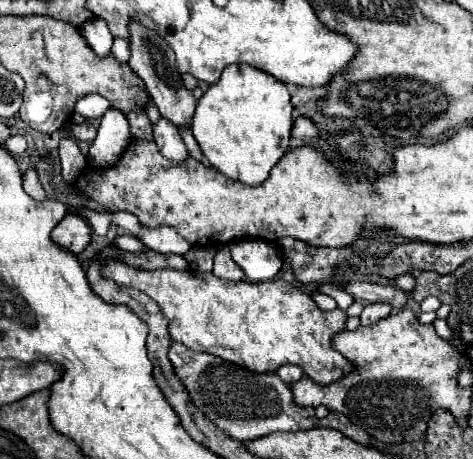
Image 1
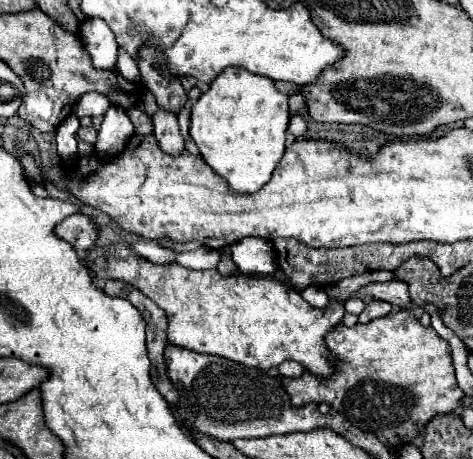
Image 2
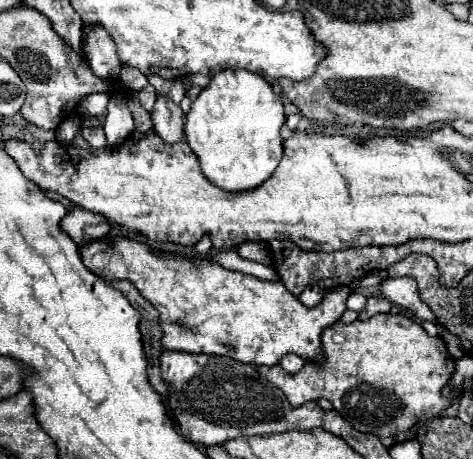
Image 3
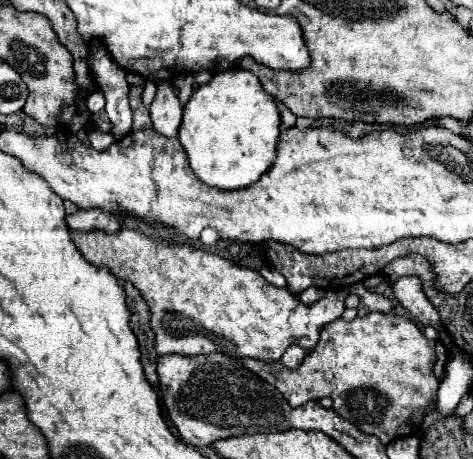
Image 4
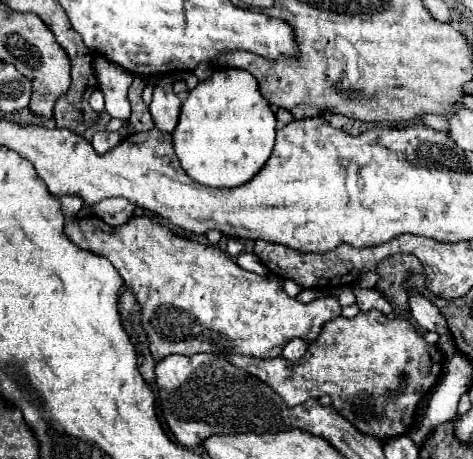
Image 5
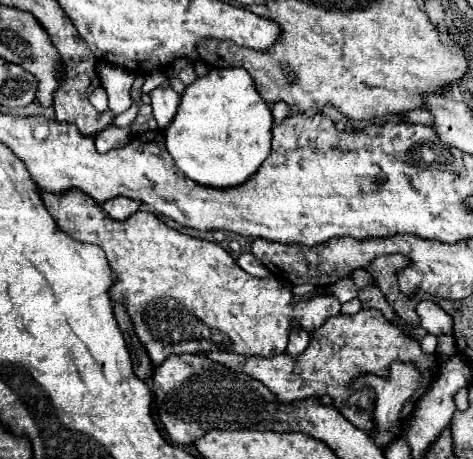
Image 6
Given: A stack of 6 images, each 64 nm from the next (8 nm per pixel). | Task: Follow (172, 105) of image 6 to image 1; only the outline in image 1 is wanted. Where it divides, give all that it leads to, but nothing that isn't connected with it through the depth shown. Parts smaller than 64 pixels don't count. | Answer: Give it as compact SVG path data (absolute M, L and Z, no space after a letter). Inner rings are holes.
M164 118L154 124L154 142L158 144L162 156L172 162L184 162L188 158L188 150L182 142L182 136L178 134L178 128L168 124Z

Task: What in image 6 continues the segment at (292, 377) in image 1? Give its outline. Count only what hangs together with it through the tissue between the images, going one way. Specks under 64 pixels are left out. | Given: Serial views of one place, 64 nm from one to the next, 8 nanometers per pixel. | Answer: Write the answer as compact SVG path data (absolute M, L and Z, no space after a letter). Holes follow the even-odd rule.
M298 328L298 330L292 330L292 332L290 332L290 340L288 340L286 352L288 352L290 356L298 356L298 354L302 354L302 352L306 350L308 342L310 342L308 332L304 332L304 330L300 330L300 328Z

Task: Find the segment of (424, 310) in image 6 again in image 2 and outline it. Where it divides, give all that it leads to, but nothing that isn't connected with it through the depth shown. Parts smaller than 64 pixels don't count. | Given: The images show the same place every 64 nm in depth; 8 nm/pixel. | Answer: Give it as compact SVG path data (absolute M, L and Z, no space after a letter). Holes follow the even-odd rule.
M394 280L394 282L384 282L384 284L366 284L360 290L360 296L372 296L376 300L384 300L388 304L400 306L400 308L410 308L412 300L408 296L408 284Z

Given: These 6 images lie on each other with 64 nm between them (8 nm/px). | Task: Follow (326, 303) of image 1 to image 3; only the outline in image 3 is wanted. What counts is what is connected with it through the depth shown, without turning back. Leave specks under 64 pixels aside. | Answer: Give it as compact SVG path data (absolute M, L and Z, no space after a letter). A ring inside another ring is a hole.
M307 286L306 290L300 294L300 300L306 306L318 306L322 300L322 290L318 286Z

